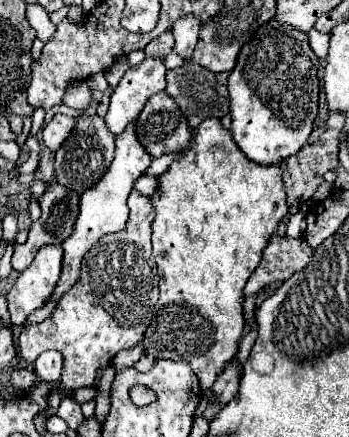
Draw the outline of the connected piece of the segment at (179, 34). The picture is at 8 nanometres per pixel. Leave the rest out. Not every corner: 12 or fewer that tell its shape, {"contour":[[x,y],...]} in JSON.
{"contour":[[178,18],[172,50],[192,58],[200,30],[198,18]]}

